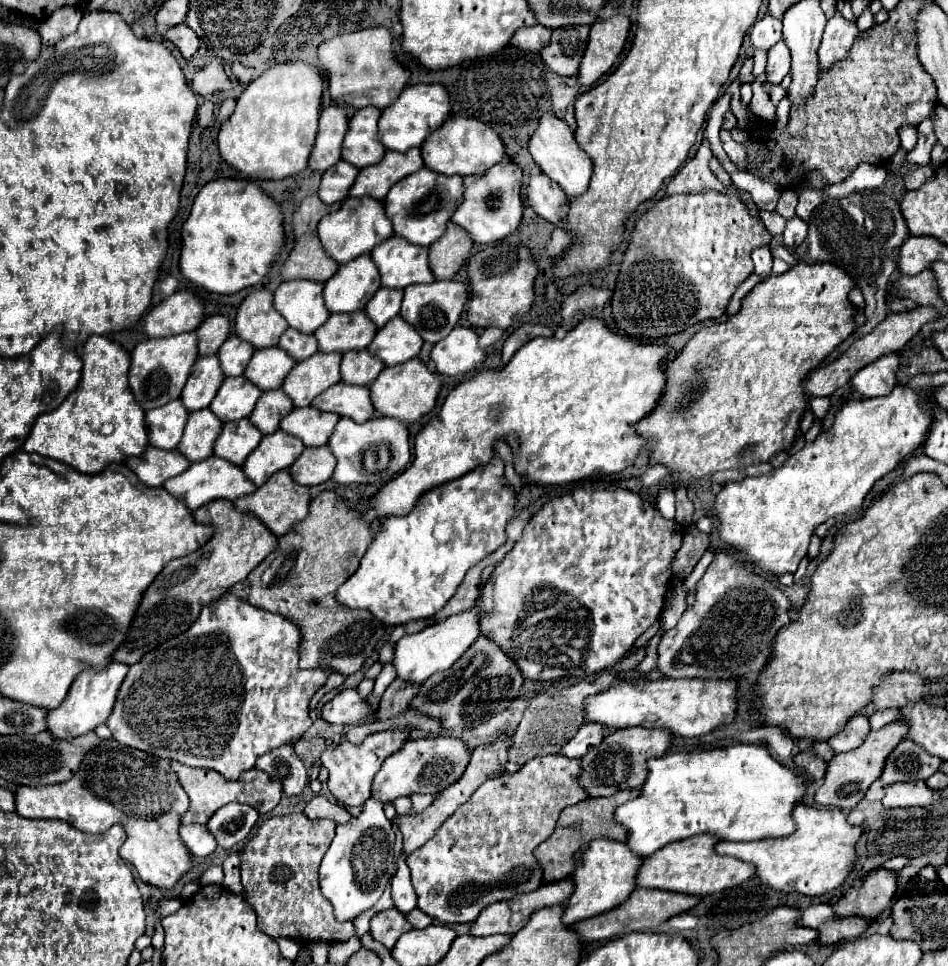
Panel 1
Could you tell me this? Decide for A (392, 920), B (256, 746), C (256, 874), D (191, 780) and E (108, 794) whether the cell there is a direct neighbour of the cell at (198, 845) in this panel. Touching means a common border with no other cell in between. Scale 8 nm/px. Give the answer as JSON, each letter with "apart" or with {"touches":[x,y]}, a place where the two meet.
{"A":"apart","B":"apart","C":"apart","D":{"touches":[194,823]},"E":{"touches":[185,844]}}

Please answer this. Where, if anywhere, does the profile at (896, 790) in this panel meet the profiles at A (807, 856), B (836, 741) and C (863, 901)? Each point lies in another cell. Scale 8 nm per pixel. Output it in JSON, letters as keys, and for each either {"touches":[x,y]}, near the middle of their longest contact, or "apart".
{"A":"apart","B":"apart","C":"apart"}

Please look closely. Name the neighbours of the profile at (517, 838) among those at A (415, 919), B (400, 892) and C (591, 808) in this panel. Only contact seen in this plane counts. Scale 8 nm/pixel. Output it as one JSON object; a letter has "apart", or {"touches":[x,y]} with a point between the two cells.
{"A":{"touches":[426,913]},"B":{"touches":[411,882]},"C":{"touches":[550,835]}}

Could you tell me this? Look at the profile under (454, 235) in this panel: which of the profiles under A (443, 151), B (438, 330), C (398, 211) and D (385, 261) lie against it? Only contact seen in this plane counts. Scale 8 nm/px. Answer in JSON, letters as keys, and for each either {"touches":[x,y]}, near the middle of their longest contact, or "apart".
{"A":"apart","B":{"touches":[444,279]},"C":{"touches":[442,235]},"D":{"touches":[430,265]}}

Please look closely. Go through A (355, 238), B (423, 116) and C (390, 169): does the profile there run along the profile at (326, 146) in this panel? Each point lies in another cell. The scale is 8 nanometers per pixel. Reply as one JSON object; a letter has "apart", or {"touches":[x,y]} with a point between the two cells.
{"A":"apart","B":"apart","C":"apart"}

